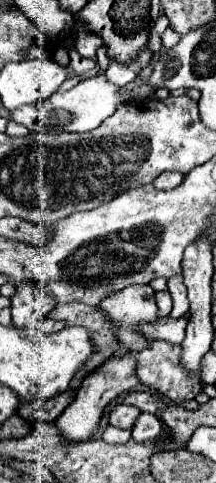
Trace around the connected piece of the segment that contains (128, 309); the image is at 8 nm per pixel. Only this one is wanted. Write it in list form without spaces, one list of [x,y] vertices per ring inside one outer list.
[[[129,285],[127,289],[105,297],[99,303],[117,325],[119,339],[129,351],[147,349],[153,339],[139,333],[135,327],[139,323],[153,323],[159,319],[155,305],[155,291],[149,285]]]

